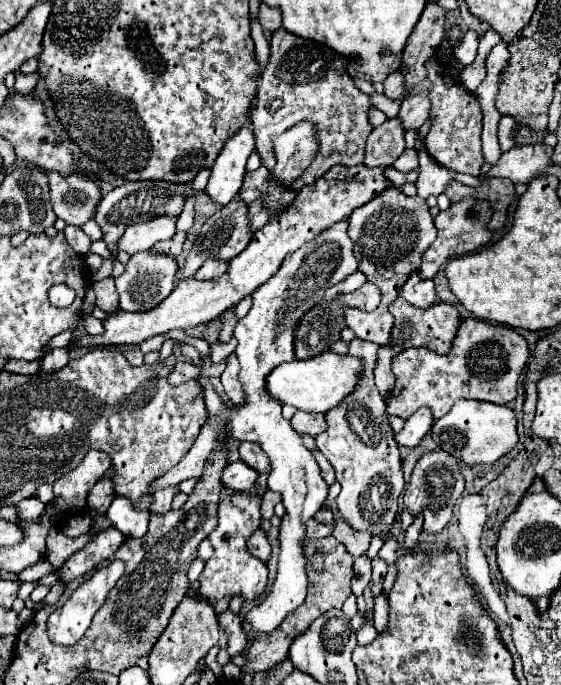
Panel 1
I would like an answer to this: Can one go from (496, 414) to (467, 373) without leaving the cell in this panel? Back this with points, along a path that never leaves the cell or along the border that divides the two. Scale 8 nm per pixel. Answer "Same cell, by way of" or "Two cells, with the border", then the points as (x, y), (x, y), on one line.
Two cells, with the border (434, 421), (438, 421), (449, 413), (453, 405), (461, 399), (507, 405)

